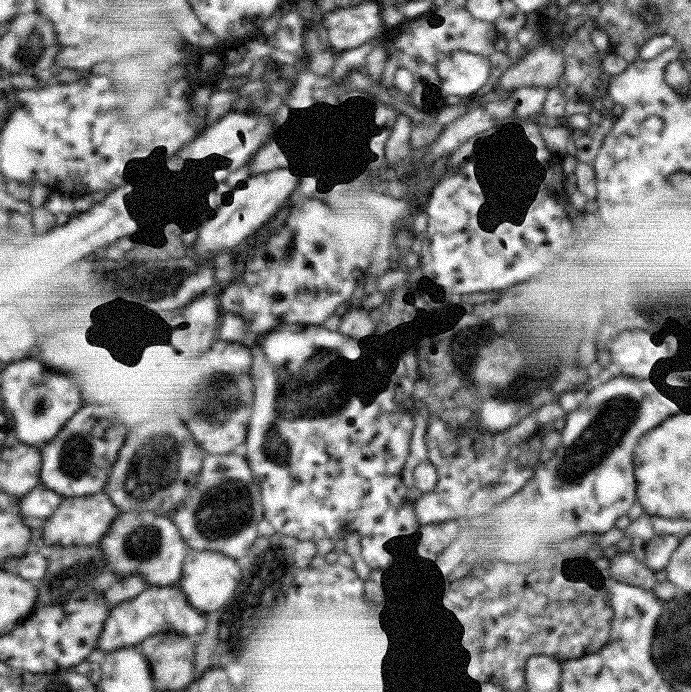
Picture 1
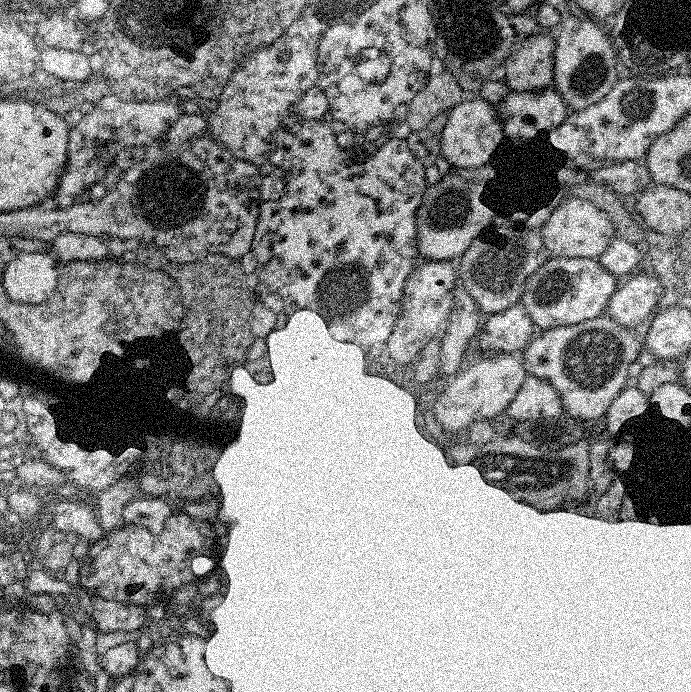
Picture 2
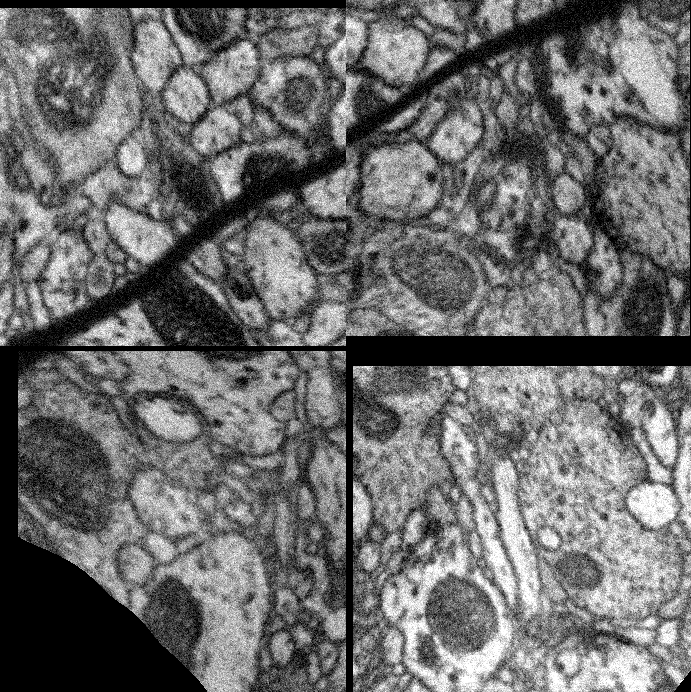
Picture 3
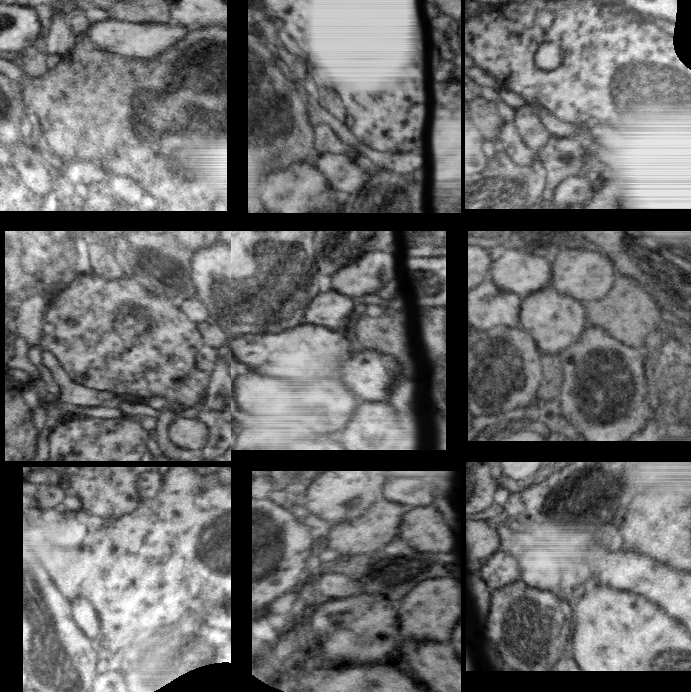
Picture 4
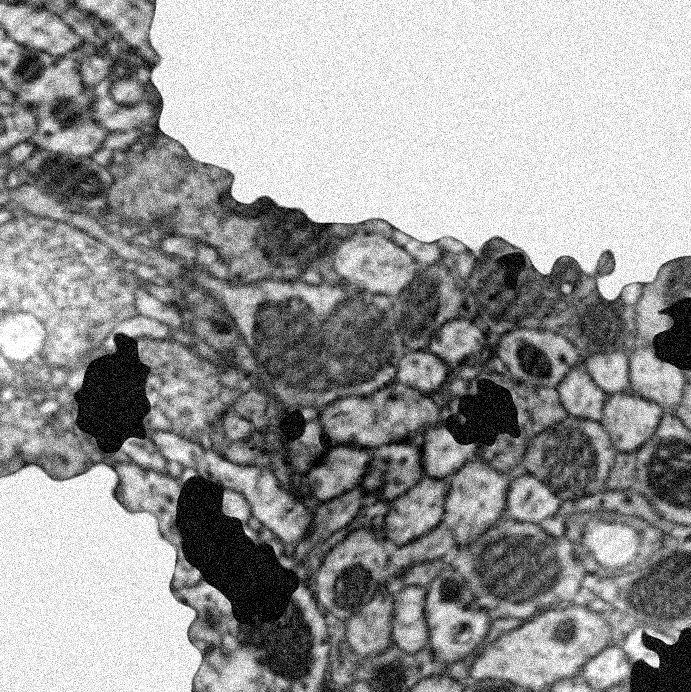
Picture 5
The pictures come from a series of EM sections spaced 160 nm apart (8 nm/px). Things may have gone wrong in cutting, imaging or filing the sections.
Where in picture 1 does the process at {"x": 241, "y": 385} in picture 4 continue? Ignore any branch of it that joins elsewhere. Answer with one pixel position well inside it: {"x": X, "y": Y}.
{"x": 224, "y": 512}

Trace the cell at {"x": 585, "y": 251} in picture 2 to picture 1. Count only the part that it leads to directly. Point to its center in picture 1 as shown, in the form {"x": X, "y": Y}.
{"x": 84, "y": 520}

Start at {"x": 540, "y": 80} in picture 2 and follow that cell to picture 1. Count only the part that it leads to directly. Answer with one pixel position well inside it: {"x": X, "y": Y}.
{"x": 173, "y": 655}

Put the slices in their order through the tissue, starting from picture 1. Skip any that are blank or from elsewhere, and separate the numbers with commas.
1, 2, 3, 5, 4

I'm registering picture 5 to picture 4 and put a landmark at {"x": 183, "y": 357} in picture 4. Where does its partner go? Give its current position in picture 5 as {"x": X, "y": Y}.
{"x": 224, "y": 408}

